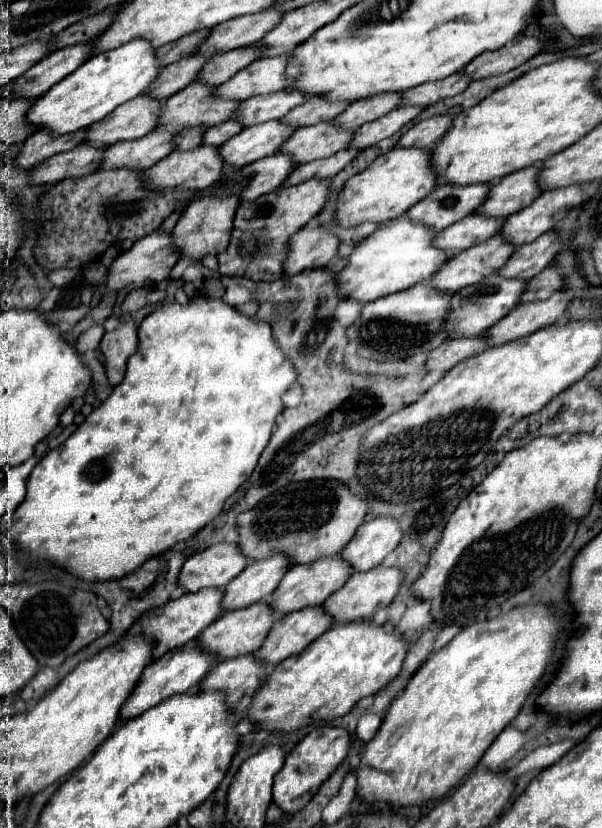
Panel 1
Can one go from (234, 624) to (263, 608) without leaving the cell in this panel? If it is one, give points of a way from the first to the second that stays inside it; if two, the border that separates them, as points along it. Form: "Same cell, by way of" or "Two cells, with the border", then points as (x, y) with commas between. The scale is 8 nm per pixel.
Same cell, by way of (247, 615)

